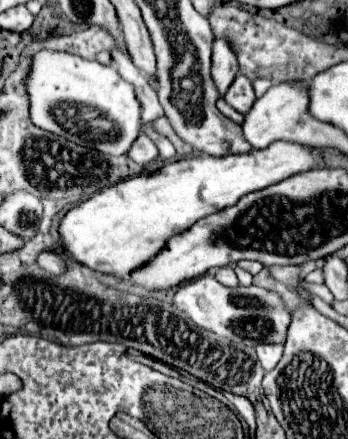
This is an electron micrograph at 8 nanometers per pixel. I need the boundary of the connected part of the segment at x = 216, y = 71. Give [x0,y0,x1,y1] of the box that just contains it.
[212,40,238,96]

